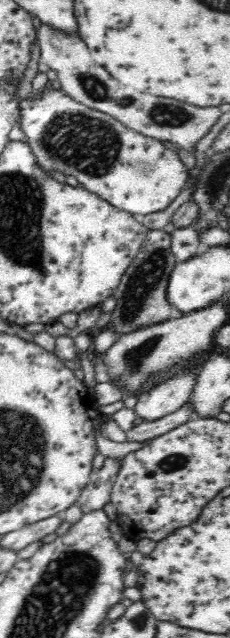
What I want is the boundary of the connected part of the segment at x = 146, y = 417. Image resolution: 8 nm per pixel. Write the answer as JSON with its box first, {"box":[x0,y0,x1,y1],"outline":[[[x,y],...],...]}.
{"box":[133,374,196,421],"outline":[[[185,374],[141,391],[137,395],[138,400],[133,411],[142,421],[154,421],[173,414],[179,407],[189,402],[189,394],[193,392],[195,383],[196,376]]]}

